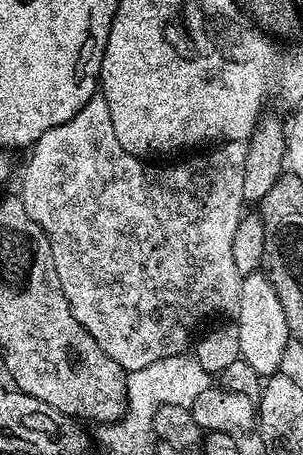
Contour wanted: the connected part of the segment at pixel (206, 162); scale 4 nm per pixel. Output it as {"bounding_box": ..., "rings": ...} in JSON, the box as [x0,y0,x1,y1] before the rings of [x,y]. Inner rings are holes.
{"bounding_box":[19,95,247,374],"rings":[[[98,95],[78,111],[67,123],[59,127],[51,127],[36,141],[28,154],[29,162],[25,165],[25,178],[21,181],[19,196],[21,202],[27,207],[27,215],[43,227],[47,239],[51,243],[51,255],[55,255],[55,271],[59,275],[59,287],[63,287],[63,295],[67,295],[67,303],[71,303],[71,311],[79,323],[119,363],[126,374],[139,371],[139,367],[148,367],[150,363],[159,363],[159,359],[168,357],[180,357],[185,349],[194,340],[195,334],[202,328],[208,317],[216,313],[225,313],[236,310],[239,303],[239,291],[241,290],[241,278],[243,274],[239,267],[235,267],[235,231],[239,227],[246,201],[243,199],[243,179],[245,178],[245,164],[247,163],[247,144],[243,141],[226,141],[202,152],[193,155],[190,161],[181,161],[178,165],[155,167],[146,160],[123,151],[123,143],[115,135],[115,127],[111,127],[111,111],[107,111],[107,103],[104,97]]]}

